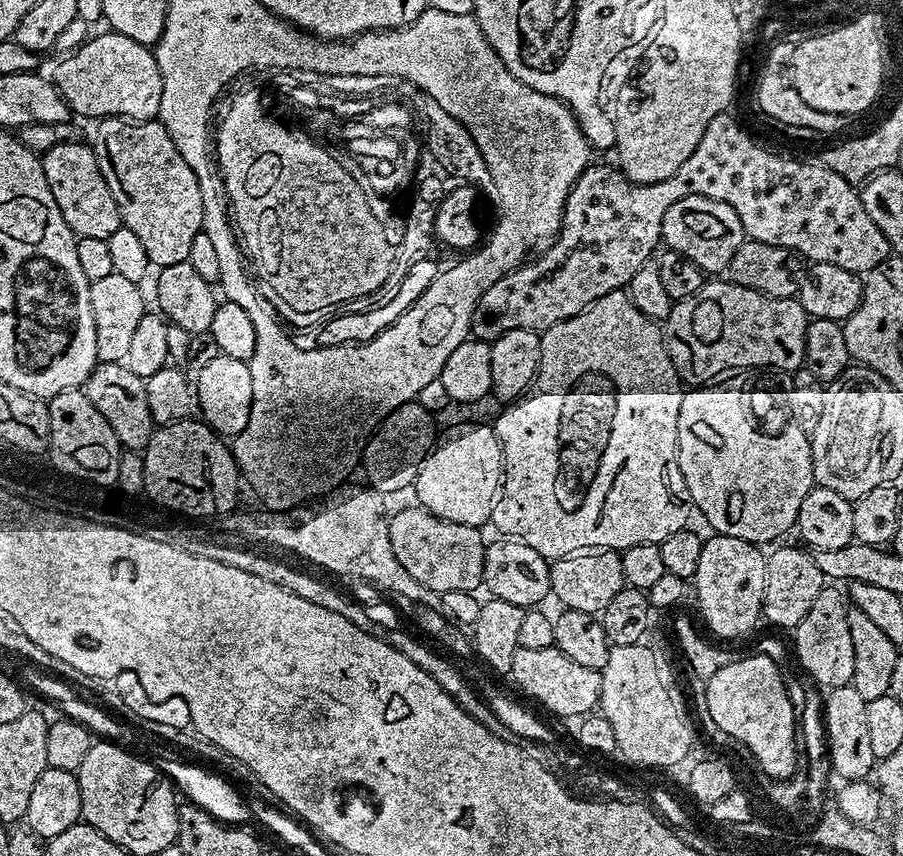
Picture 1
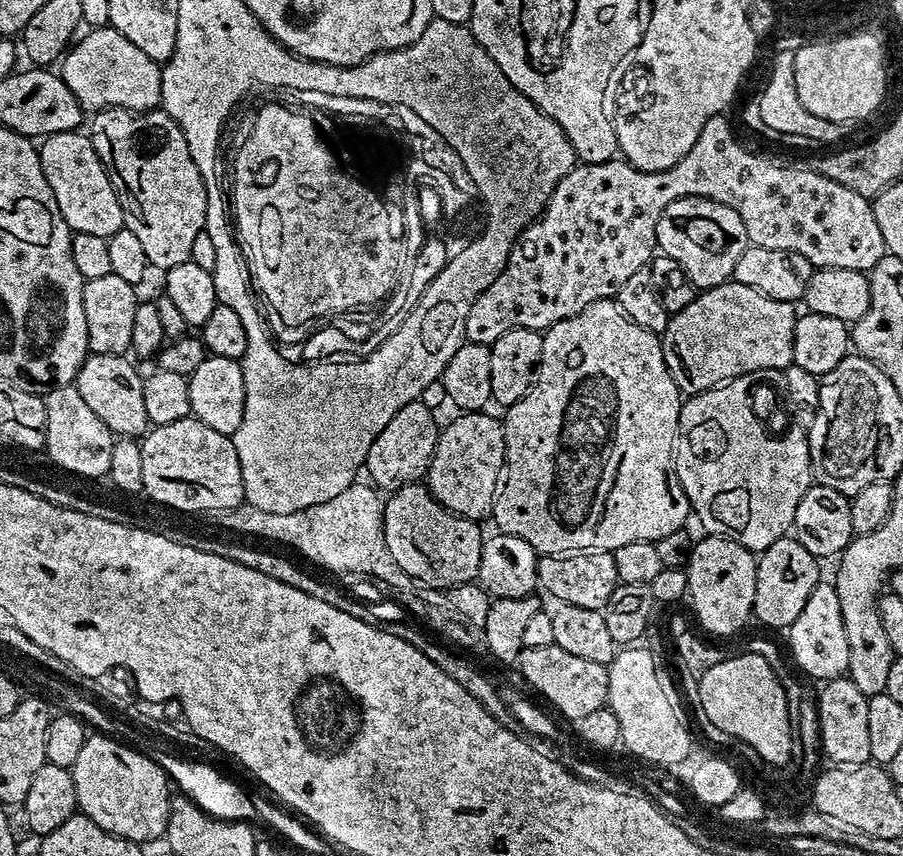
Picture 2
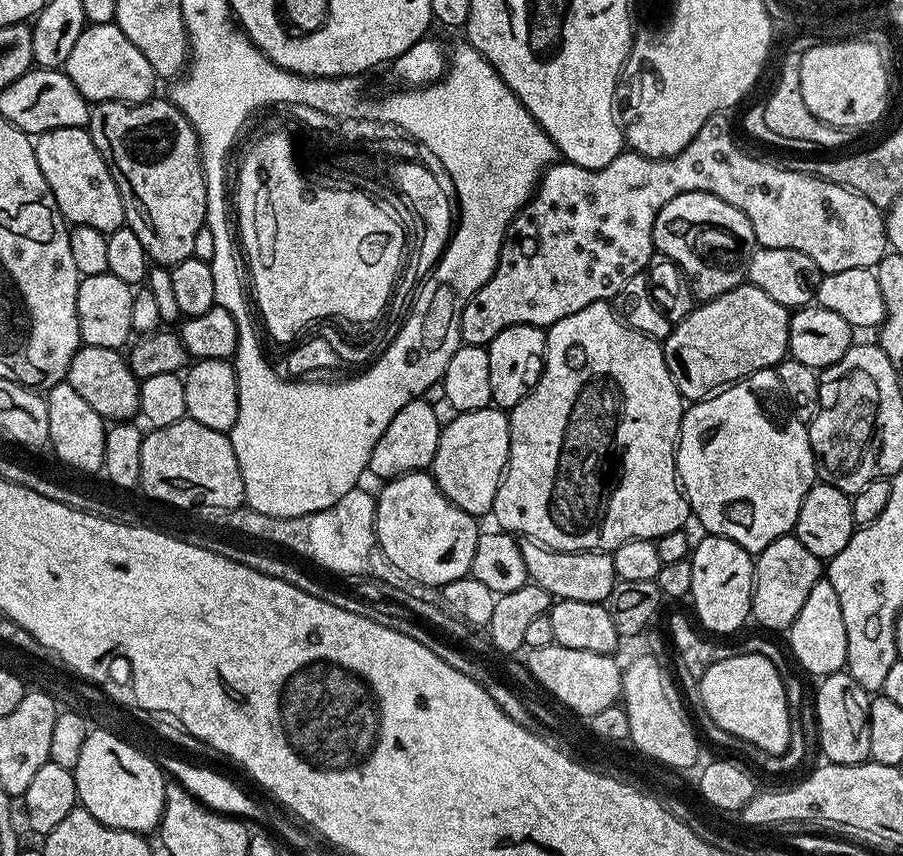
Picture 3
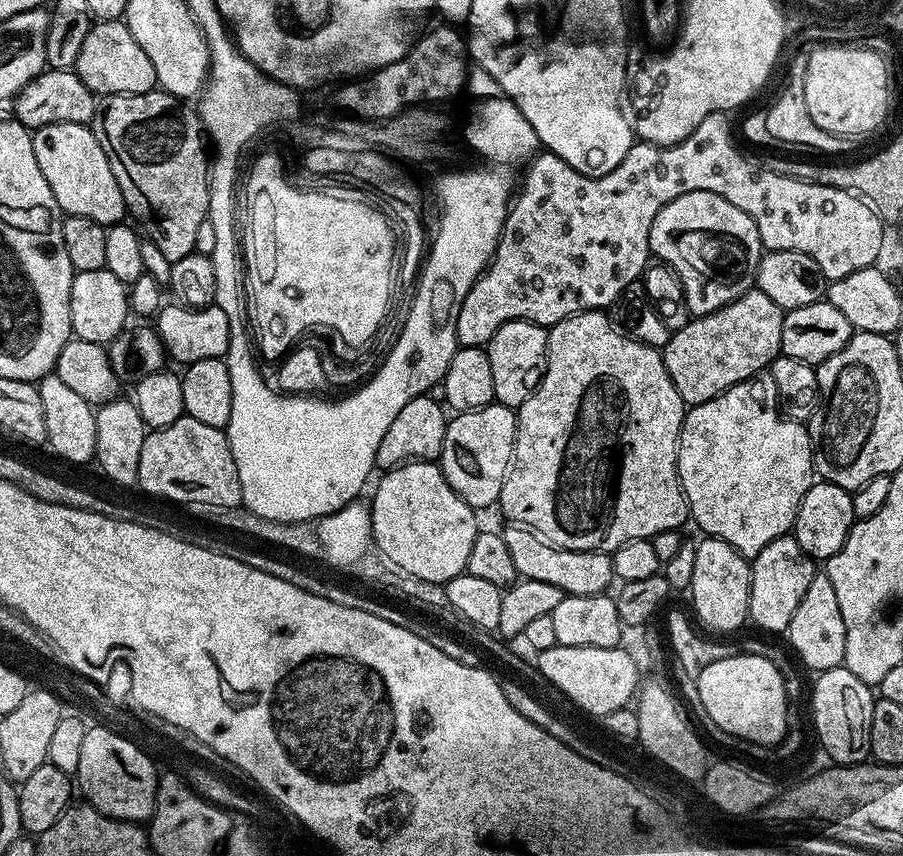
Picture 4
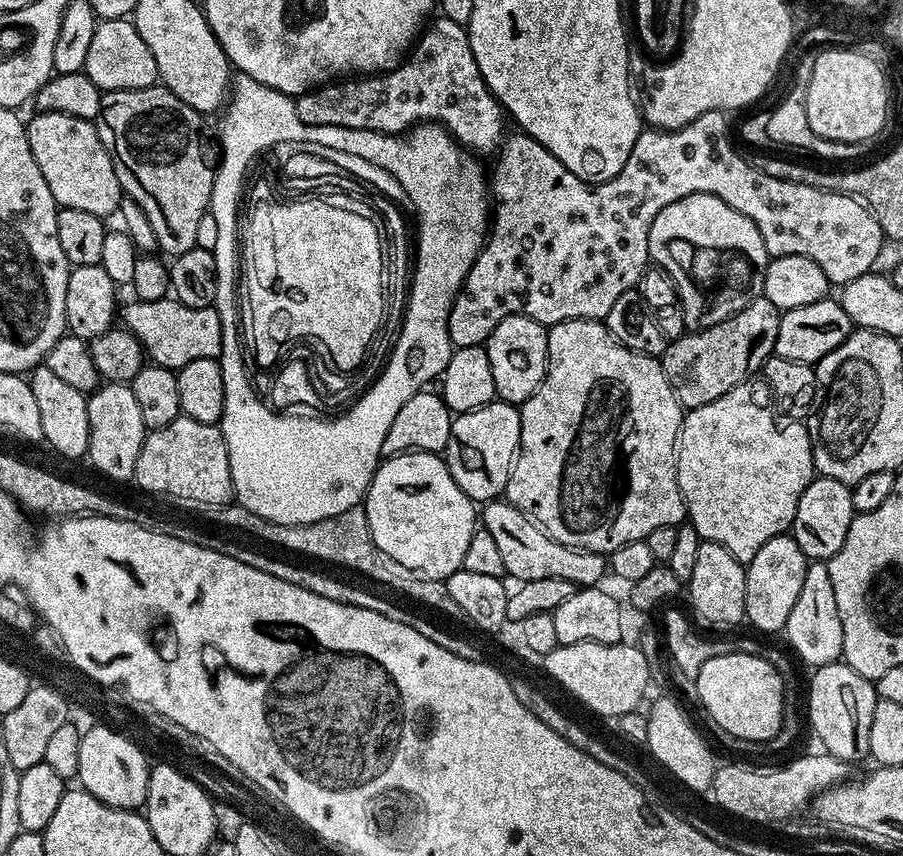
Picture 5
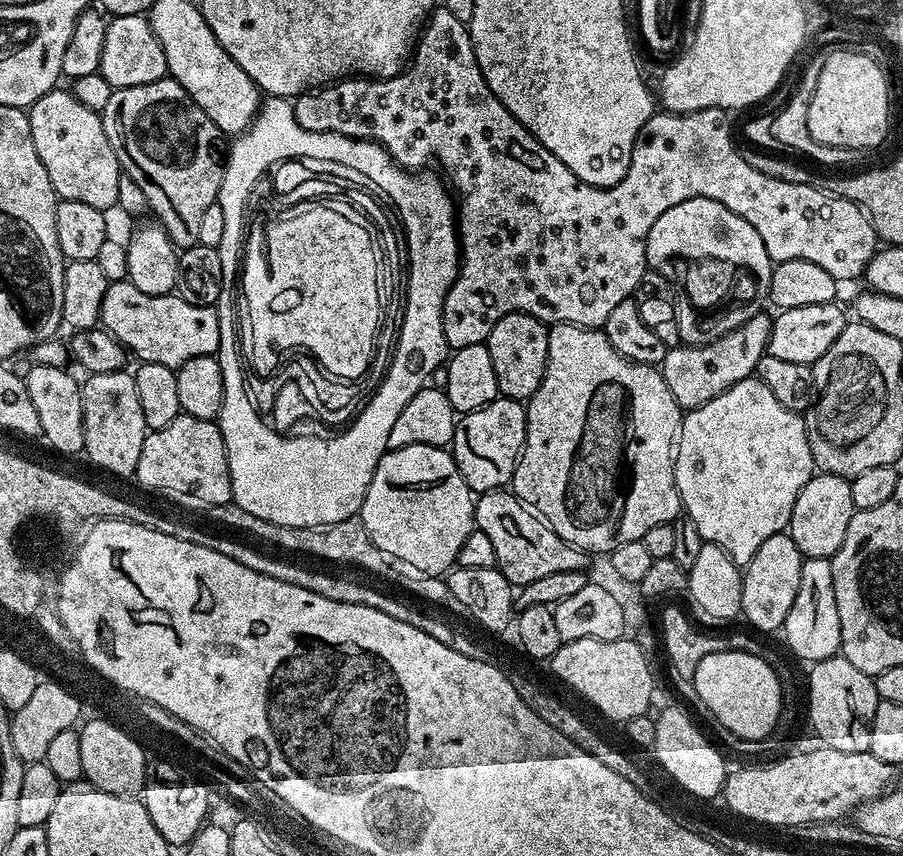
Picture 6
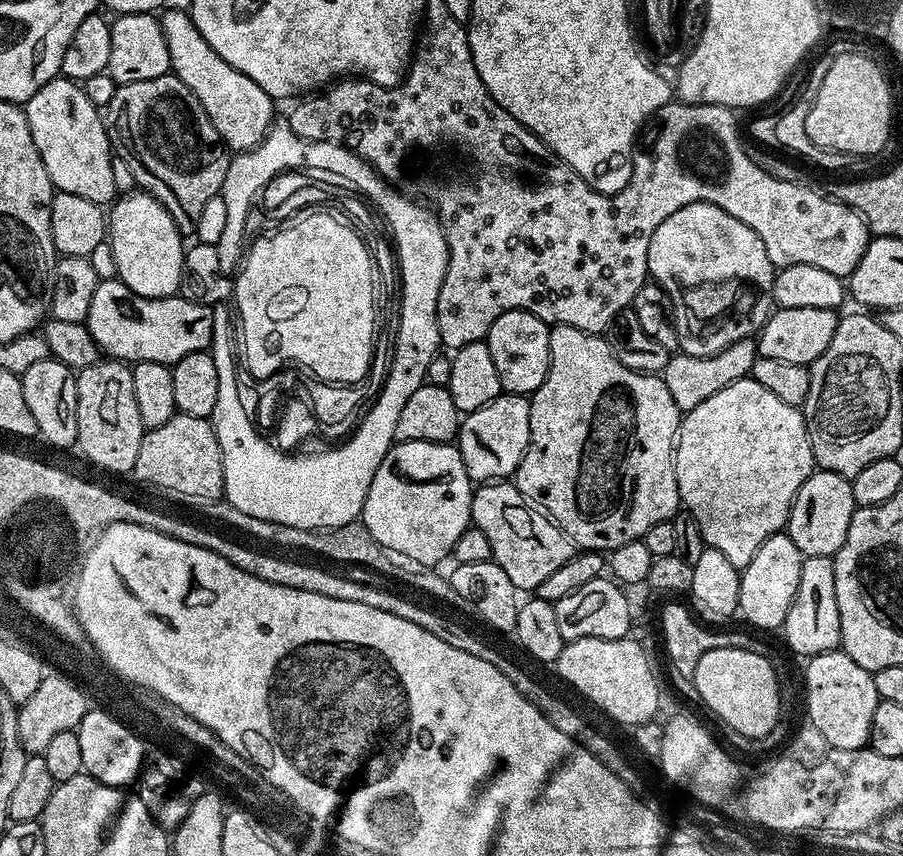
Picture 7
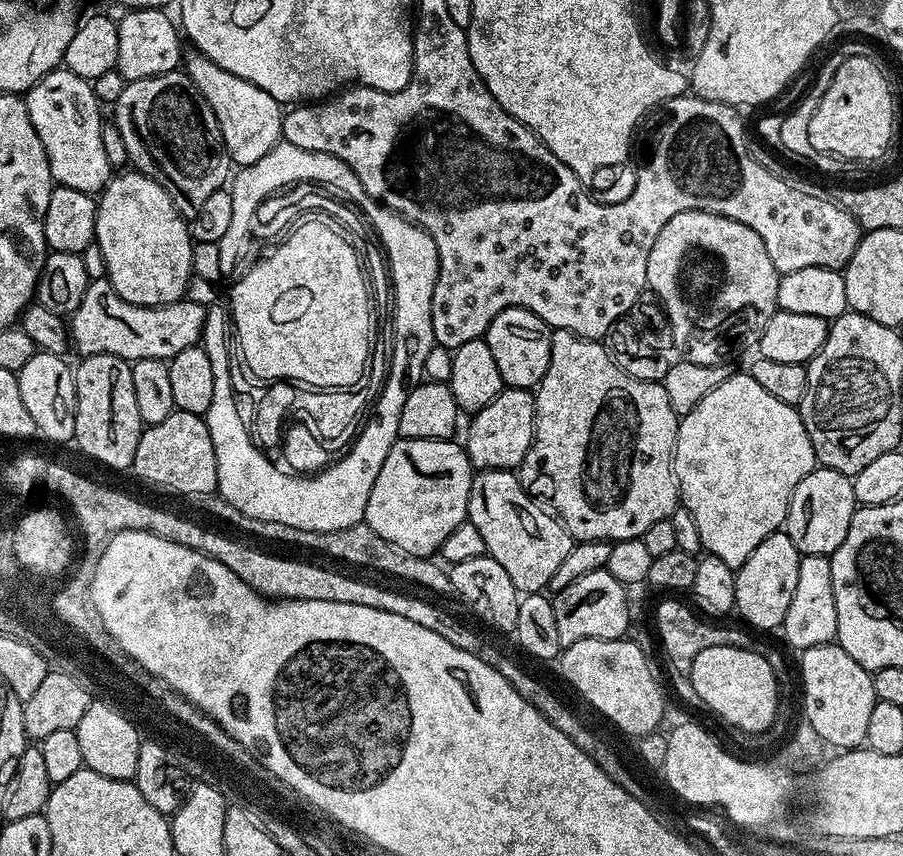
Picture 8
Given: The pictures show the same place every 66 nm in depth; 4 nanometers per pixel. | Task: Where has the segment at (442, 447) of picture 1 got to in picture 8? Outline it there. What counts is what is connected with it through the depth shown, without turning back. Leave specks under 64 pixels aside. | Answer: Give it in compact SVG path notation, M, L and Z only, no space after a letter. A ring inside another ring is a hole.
M505 387L478 413L471 417L472 425L468 428L468 444L466 451L472 461L473 469L503 468L505 470L519 469L520 463L526 458L528 447L532 444L532 430L536 423L536 397L529 389Z

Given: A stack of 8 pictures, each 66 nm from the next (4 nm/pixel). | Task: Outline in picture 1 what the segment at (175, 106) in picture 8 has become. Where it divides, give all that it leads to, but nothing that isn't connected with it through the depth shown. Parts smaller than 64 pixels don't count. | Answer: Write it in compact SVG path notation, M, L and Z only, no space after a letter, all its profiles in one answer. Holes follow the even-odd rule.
M110 116L97 124L100 125L90 147L96 154L102 178L106 178L106 186L110 186L110 194L114 194L121 225L134 230L146 250L149 265L161 269L185 263L190 245L204 227L202 190L194 170L178 154L178 146L174 146L159 119L133 122Z

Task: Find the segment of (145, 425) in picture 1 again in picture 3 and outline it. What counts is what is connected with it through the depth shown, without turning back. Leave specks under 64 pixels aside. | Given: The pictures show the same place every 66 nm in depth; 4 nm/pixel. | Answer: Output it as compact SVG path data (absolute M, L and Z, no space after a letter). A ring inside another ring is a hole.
M84 344L70 362L67 384L78 390L90 410L108 422L128 422L140 411L140 380L131 372L125 357L115 348Z

